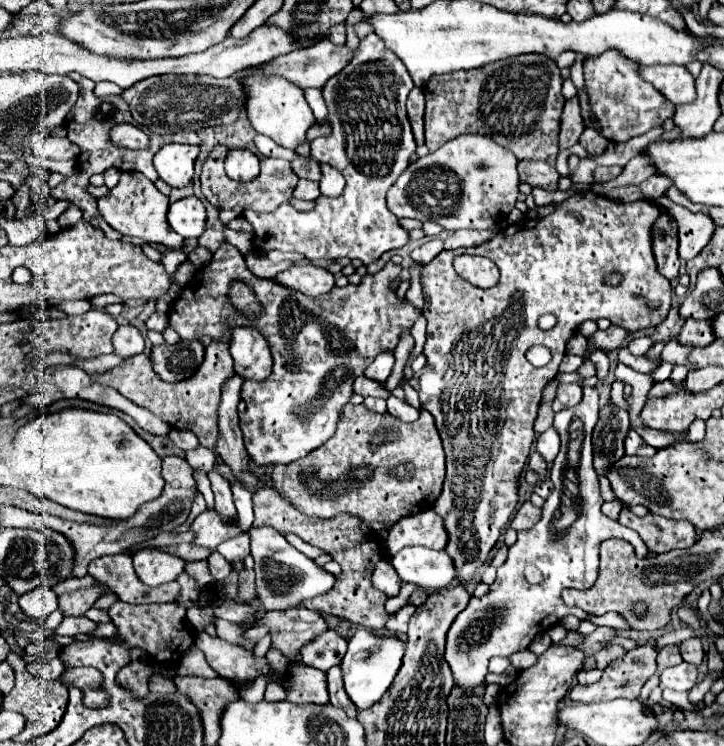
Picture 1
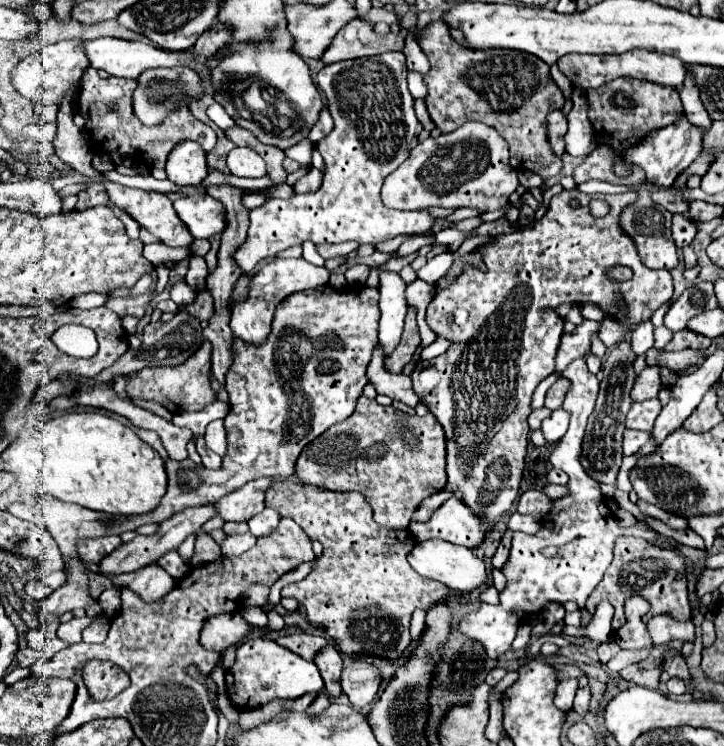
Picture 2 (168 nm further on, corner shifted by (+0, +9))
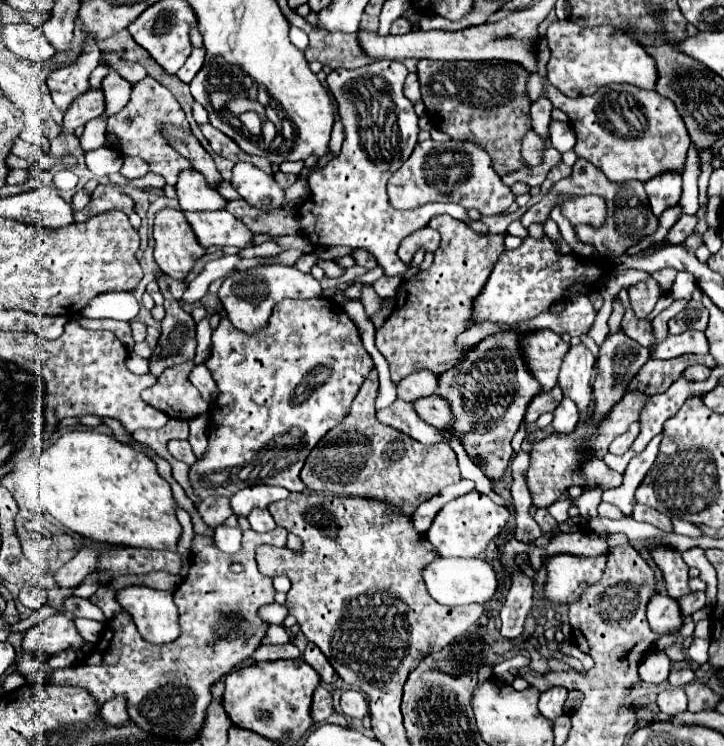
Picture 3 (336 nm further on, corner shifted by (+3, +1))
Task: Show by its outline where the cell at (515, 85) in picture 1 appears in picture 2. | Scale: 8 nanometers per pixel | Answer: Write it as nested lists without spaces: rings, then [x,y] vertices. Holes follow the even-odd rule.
[[[441,21],[431,23],[423,39],[419,41],[423,53],[429,57],[431,69],[425,75],[425,83],[429,87],[429,95],[425,99],[427,109],[435,125],[443,133],[451,133],[457,127],[461,127],[467,121],[481,121],[493,129],[499,131],[499,135],[509,143],[509,155],[511,155],[511,167],[517,171],[531,171],[541,175],[543,179],[555,177],[561,173],[561,159],[551,153],[551,145],[547,143],[547,135],[543,131],[543,123],[547,113],[561,109],[565,99],[555,81],[549,75],[549,67],[535,55],[529,53],[519,53],[515,49],[487,49],[487,51],[475,51],[475,49],[465,49],[459,47],[449,35],[447,35],[447,25]]]

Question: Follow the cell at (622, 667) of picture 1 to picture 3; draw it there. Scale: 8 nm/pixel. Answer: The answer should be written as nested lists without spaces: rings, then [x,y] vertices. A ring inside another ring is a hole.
[[[552,687],[548,691],[544,691],[540,695],[540,703],[538,709],[544,717],[548,717],[550,721],[556,721],[562,713],[564,713],[564,701],[566,701],[566,689],[564,687]]]

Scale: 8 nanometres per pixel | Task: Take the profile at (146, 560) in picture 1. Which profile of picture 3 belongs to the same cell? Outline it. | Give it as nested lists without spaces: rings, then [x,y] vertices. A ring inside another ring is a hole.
[[[128,585],[116,591],[116,601],[132,615],[146,641],[170,643],[180,635],[178,609],[172,601],[172,591]]]

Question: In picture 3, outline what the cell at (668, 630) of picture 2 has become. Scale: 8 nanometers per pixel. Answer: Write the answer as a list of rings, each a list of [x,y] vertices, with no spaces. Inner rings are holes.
[[[656,593],[648,603],[648,623],[658,635],[672,633],[684,625],[678,603],[672,597],[660,593]]]

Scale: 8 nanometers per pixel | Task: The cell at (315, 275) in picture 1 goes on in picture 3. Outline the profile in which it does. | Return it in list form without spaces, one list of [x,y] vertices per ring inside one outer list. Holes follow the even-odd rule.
[[[264,265],[264,267],[252,267],[250,271],[232,273],[228,275],[228,279],[224,279],[218,291],[218,297],[228,313],[230,323],[244,333],[262,331],[268,325],[274,305],[278,305],[280,301],[310,299],[320,295],[322,295],[320,281],[316,281],[310,273],[302,273],[296,267],[284,267],[284,265]]]

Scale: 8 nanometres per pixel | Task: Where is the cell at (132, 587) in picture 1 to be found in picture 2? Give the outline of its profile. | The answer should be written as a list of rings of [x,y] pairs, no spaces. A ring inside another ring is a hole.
[[[97,537],[97,539],[79,539],[77,541],[77,553],[83,561],[99,563],[105,555],[115,551],[121,545],[121,537]]]

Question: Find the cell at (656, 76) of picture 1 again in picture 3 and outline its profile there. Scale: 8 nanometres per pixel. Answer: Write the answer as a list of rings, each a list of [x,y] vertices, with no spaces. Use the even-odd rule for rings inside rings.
[[[570,19],[550,25],[546,31],[548,43],[552,47],[552,57],[548,61],[548,81],[566,97],[592,95],[610,83],[630,83],[640,89],[656,89],[658,71],[652,55],[648,55],[640,43],[616,33],[620,31],[612,25],[582,29]]]

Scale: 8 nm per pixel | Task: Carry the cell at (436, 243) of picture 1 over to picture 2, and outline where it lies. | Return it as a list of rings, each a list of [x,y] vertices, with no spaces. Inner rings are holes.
[[[413,253],[406,257],[392,256],[388,262],[378,267],[378,269],[379,270],[389,270],[392,272],[399,273],[403,267],[411,264],[411,262],[413,261],[413,259],[415,259],[415,257],[417,257],[416,253]]]

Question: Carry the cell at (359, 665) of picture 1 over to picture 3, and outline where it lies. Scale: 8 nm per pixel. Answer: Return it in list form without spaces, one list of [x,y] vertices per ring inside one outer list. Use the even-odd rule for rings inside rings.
[[[344,691],[340,699],[340,709],[348,717],[362,719],[368,713],[368,701],[362,691]]]

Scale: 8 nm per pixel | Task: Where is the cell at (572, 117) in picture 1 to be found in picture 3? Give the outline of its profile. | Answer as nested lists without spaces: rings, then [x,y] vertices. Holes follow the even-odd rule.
[[[528,131],[524,135],[522,157],[528,165],[536,165],[536,163],[540,163],[540,159],[544,159],[544,139],[540,139],[540,135],[536,135],[536,131]]]

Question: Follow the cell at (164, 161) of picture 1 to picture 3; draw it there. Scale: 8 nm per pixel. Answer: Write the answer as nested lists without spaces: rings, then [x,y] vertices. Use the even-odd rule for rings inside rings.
[[[188,169],[180,173],[176,183],[176,193],[182,211],[204,211],[204,209],[224,209],[224,197],[214,191],[202,173]]]

